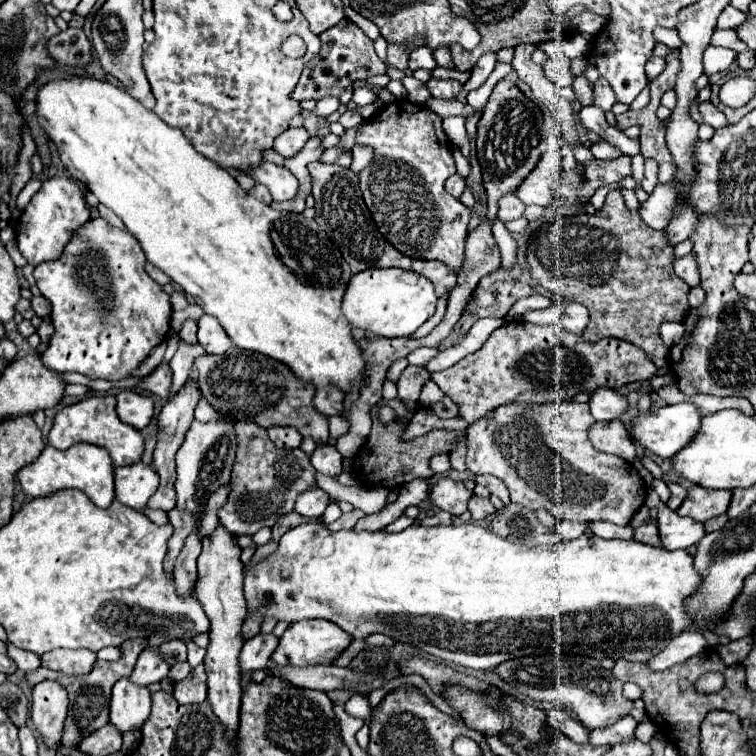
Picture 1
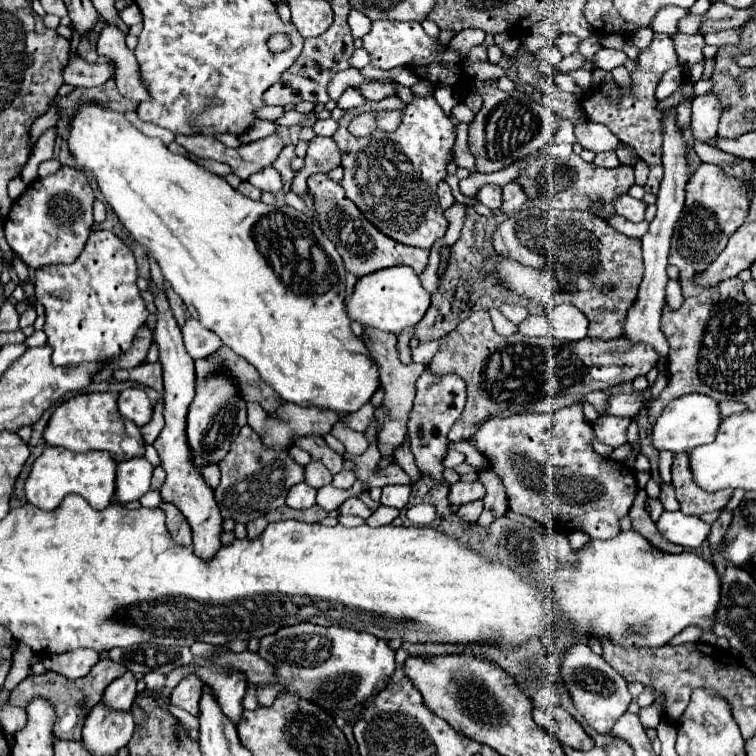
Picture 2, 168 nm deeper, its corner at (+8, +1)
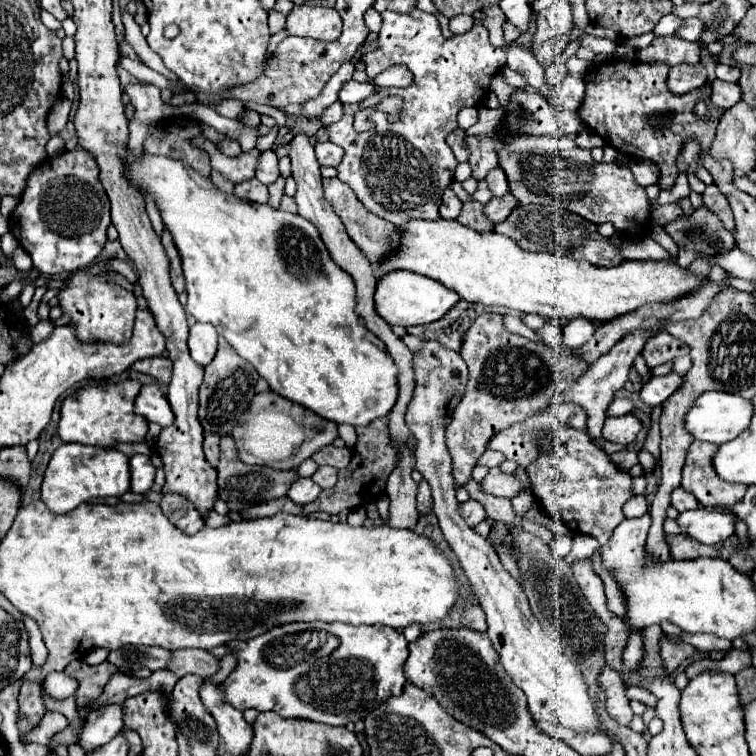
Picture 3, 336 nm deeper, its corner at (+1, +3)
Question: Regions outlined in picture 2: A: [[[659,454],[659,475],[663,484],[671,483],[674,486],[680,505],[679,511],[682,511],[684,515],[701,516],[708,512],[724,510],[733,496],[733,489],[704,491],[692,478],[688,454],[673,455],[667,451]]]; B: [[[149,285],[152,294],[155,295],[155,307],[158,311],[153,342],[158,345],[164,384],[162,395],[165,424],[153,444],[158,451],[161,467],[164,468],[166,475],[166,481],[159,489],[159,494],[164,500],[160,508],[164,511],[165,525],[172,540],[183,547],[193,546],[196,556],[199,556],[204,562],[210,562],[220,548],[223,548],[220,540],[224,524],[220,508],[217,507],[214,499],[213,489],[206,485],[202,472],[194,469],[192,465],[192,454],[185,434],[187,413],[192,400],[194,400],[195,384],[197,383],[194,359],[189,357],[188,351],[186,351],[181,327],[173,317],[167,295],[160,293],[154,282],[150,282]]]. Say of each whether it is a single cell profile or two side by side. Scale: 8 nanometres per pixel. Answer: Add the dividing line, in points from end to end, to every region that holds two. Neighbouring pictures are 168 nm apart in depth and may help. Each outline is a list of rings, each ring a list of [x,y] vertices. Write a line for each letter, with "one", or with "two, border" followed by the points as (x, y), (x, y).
A: two, border (674, 455), (670, 467), (671, 482)
B: two, border (164, 502), (173, 504), (183, 515), (191, 530), (193, 545)

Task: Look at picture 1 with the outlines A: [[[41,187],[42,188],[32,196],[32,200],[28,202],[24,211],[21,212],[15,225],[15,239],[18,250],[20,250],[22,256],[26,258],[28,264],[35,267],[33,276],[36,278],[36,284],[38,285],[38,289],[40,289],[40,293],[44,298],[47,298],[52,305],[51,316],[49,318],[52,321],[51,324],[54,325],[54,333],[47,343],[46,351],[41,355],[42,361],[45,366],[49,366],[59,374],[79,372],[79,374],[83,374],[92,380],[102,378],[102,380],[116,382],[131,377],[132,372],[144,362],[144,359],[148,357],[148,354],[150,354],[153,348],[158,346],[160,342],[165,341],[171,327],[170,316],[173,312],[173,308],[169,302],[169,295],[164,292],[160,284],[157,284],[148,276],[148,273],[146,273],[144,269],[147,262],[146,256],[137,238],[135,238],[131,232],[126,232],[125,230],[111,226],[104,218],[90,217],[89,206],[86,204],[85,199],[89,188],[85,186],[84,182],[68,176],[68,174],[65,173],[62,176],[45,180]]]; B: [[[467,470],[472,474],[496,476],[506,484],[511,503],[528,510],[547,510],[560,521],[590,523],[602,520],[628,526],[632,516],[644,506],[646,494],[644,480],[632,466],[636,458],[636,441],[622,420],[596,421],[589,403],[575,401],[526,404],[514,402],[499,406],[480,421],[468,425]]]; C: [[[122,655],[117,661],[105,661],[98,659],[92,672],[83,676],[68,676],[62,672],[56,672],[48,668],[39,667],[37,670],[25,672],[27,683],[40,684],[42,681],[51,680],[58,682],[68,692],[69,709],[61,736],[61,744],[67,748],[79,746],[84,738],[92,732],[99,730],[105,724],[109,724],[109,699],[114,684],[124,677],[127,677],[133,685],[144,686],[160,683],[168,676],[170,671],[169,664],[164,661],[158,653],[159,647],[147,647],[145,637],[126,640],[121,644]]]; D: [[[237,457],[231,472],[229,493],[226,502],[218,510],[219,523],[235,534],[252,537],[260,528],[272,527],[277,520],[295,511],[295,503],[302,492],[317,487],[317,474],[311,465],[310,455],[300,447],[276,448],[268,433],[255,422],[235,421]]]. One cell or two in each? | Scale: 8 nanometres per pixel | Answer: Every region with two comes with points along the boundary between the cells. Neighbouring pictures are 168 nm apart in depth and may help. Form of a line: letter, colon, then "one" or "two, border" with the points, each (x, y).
A: two, border (91, 218), (71, 237), (58, 259), (42, 261), (35, 267)
B: two, border (596, 421), (588, 431), (591, 443), (600, 451), (612, 453), (631, 463)
C: two, border (146, 646), (137, 657), (128, 677)
D: one

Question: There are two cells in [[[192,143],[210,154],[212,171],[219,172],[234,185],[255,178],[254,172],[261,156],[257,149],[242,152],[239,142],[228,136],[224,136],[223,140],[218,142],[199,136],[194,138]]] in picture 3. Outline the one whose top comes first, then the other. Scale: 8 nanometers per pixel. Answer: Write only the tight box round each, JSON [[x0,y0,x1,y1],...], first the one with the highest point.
[[192,136,261,185],[214,136,242,157]]

